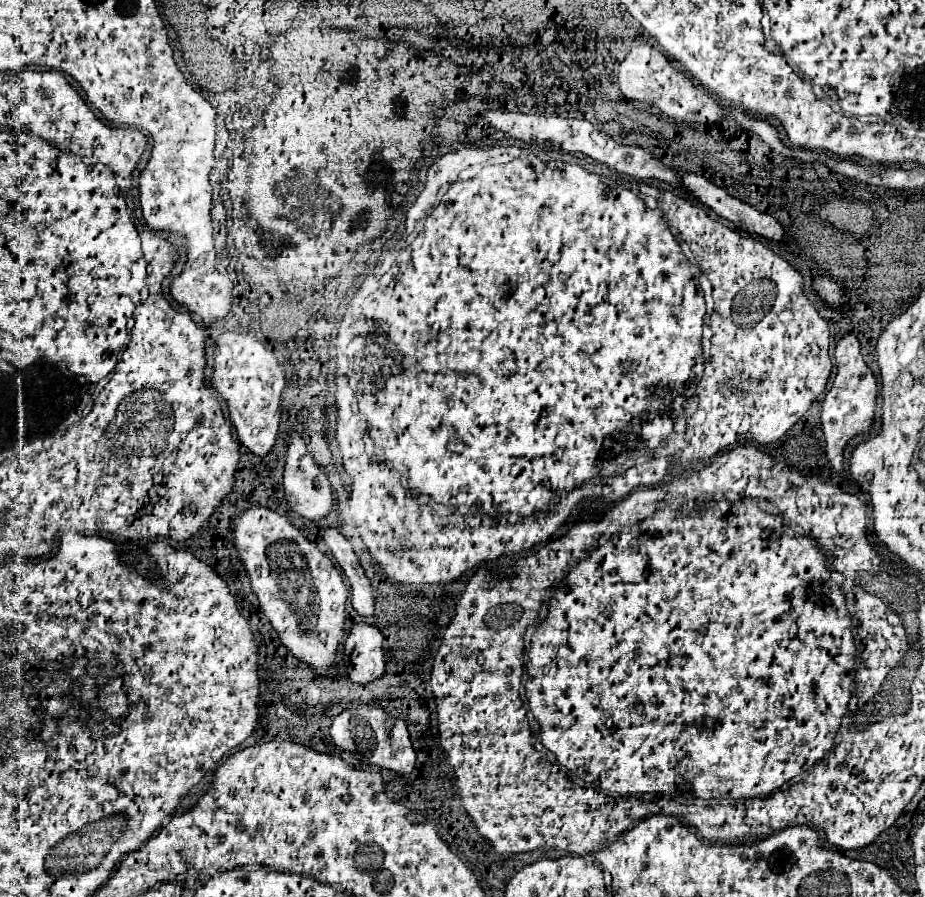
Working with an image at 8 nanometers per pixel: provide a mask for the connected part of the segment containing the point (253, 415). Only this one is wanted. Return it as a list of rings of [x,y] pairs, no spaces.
[[[224,332],[216,342],[212,384],[228,402],[230,420],[236,428],[238,440],[254,454],[266,456],[278,438],[282,418],[282,388],[286,384],[284,370],[274,354],[250,334]]]

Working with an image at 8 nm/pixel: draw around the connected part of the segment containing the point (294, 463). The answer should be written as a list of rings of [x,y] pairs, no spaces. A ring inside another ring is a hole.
[[[288,432],[290,444],[288,444],[288,454],[286,454],[286,472],[284,472],[284,490],[286,490],[286,500],[290,510],[300,514],[302,518],[322,524],[330,510],[334,508],[334,498],[332,498],[332,486],[328,482],[328,476],[318,468],[314,462],[312,454],[306,450],[304,440],[296,432]]]

